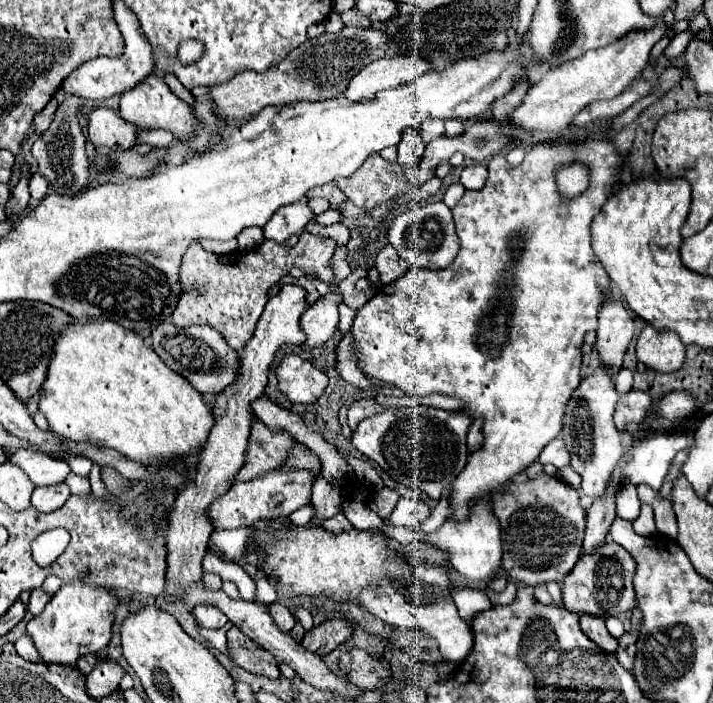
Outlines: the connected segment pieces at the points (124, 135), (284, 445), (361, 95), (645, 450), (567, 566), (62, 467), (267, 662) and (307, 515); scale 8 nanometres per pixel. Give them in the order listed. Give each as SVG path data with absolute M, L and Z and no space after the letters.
M99 107L89 115L89 141L99 149L107 147L111 151L127 151L135 145L137 129L125 123L113 109Z
M253 419L247 459L237 475L237 481L251 481L267 471L277 469L285 461L287 449L291 445L293 439L287 431L269 431L259 419Z
M399 55L389 59L377 59L361 69L343 91L343 97L349 101L371 99L383 89L395 89L399 85L411 83L417 75L423 75L429 69L429 63L419 55Z
M695 433L649 437L633 449L631 461L623 469L623 483L647 483L655 491L661 489L675 453L681 449L689 449L691 441L695 441Z
M539 475L533 481L511 483L507 491L491 497L493 515L501 525L503 571L525 585L561 581L583 553L585 509L579 505L579 493L563 479Z
M17 449L13 455L9 455L9 461L19 465L35 487L57 485L65 481L67 473L71 471L67 463L57 461L45 453L35 453L31 449Z
M231 627L227 631L227 645L229 645L229 659L243 667L249 673L263 675L269 679L279 679L281 671L277 667L277 661L271 653L267 653L261 645L251 641L247 635L243 635L239 629Z
M305 505L303 509L297 509L297 511L295 511L287 521L289 521L291 525L295 525L295 527L303 527L303 525L307 525L307 523L311 521L313 513L315 513L313 505Z

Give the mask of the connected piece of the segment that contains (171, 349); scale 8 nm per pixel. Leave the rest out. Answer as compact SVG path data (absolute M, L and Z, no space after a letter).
M163 323L153 329L151 339L153 339L153 351L175 373L185 377L203 395L215 395L235 381L235 373L239 369L237 353L231 347L227 349L227 343L223 341L223 337L215 329L201 327L201 325L179 329L173 323Z

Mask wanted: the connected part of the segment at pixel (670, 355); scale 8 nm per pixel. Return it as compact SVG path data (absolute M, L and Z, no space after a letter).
M647 325L637 339L637 359L655 371L671 373L681 369L685 361L685 345L675 333L659 333Z

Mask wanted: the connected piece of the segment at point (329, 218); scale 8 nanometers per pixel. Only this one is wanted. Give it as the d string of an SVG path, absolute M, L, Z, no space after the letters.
M327 209L327 213L321 213L319 217L313 217L313 221L319 223L319 225L333 225L333 223L341 221L341 213L333 211L333 209Z

